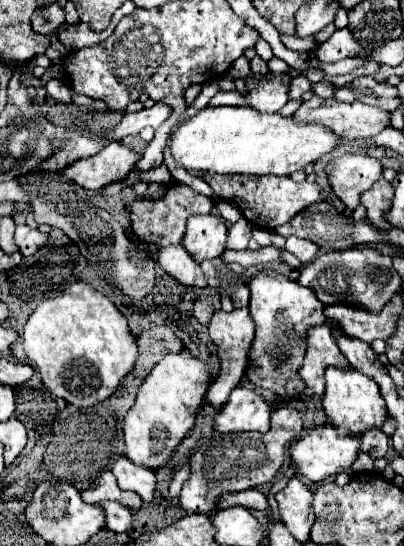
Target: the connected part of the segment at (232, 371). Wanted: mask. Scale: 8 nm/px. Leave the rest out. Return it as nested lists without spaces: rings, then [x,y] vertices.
[[[233,309],[231,313],[225,313],[225,311],[215,311],[211,321],[209,321],[209,337],[213,339],[213,343],[217,345],[217,355],[221,359],[221,373],[219,377],[209,385],[209,391],[207,391],[207,403],[205,407],[211,411],[211,413],[217,413],[221,411],[223,403],[227,403],[231,391],[241,383],[243,375],[245,375],[245,369],[247,369],[247,351],[251,349],[251,343],[253,343],[253,319],[245,309]]]

